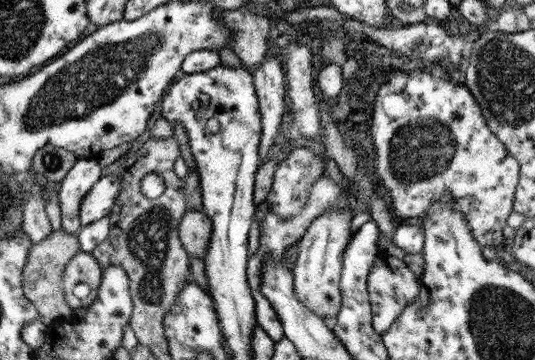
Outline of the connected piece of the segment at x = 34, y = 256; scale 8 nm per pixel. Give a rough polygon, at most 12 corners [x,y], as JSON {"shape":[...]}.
{"shape":[[60,228],[32,246],[24,293],[46,326],[75,314],[61,282],[80,252]]}

